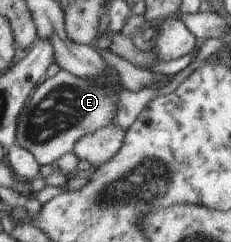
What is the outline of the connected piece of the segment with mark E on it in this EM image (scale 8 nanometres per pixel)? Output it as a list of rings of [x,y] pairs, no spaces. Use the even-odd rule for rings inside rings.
[[[111,67],[104,83],[60,70],[57,75],[43,80],[35,87],[34,94],[26,102],[18,120],[16,141],[22,149],[33,155],[39,165],[54,165],[59,156],[74,150],[74,144],[83,135],[111,124],[118,104],[118,94],[114,91],[116,87],[123,88],[117,72]]]

